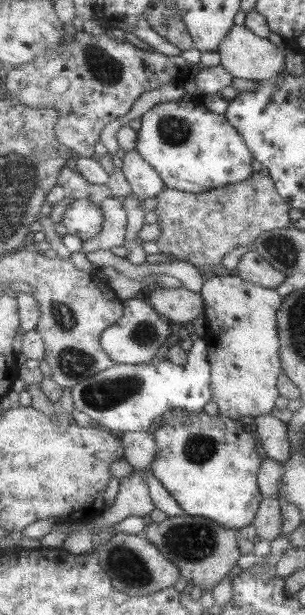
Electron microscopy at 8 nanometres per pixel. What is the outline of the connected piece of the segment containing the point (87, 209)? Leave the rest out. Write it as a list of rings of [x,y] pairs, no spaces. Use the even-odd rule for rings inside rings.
[[[87,194],[77,195],[67,206],[61,222],[69,234],[87,243],[89,239],[103,234],[104,211],[101,211],[97,203],[91,202]]]

